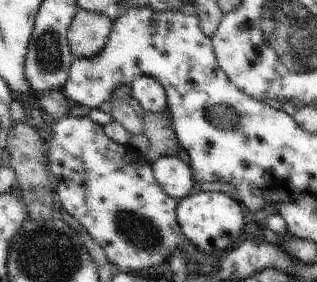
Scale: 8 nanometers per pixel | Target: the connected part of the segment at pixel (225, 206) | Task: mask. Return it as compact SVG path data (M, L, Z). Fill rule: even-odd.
M194 190L183 197L176 206L177 222L182 235L200 251L210 254L214 251L227 251L235 247L236 240L243 234L244 211L236 196L224 192L203 192Z

